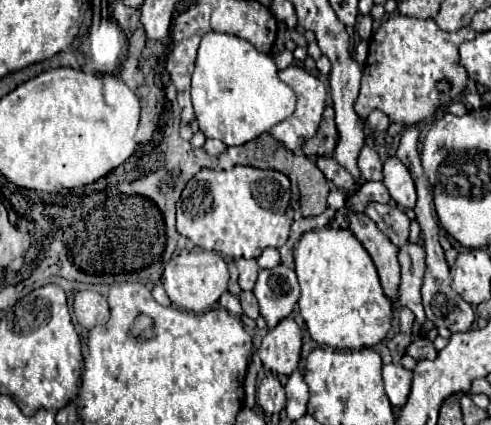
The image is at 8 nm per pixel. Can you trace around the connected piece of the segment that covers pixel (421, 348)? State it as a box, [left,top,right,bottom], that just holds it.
[406,339,438,361]

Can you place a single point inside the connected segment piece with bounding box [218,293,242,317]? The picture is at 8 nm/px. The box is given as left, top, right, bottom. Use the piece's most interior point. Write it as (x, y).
(228, 301)

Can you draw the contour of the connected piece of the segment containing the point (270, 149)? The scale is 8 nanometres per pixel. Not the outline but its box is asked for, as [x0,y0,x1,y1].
[212,133,328,217]

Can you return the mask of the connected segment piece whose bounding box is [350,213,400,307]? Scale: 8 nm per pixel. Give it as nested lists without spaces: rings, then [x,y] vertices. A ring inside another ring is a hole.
[[[364,213],[350,217],[350,229],[358,237],[358,241],[364,245],[364,249],[370,253],[378,269],[382,289],[396,307],[398,289],[400,289],[400,265],[396,257],[398,253],[396,245],[392,245],[390,239],[382,235],[382,231]]]

